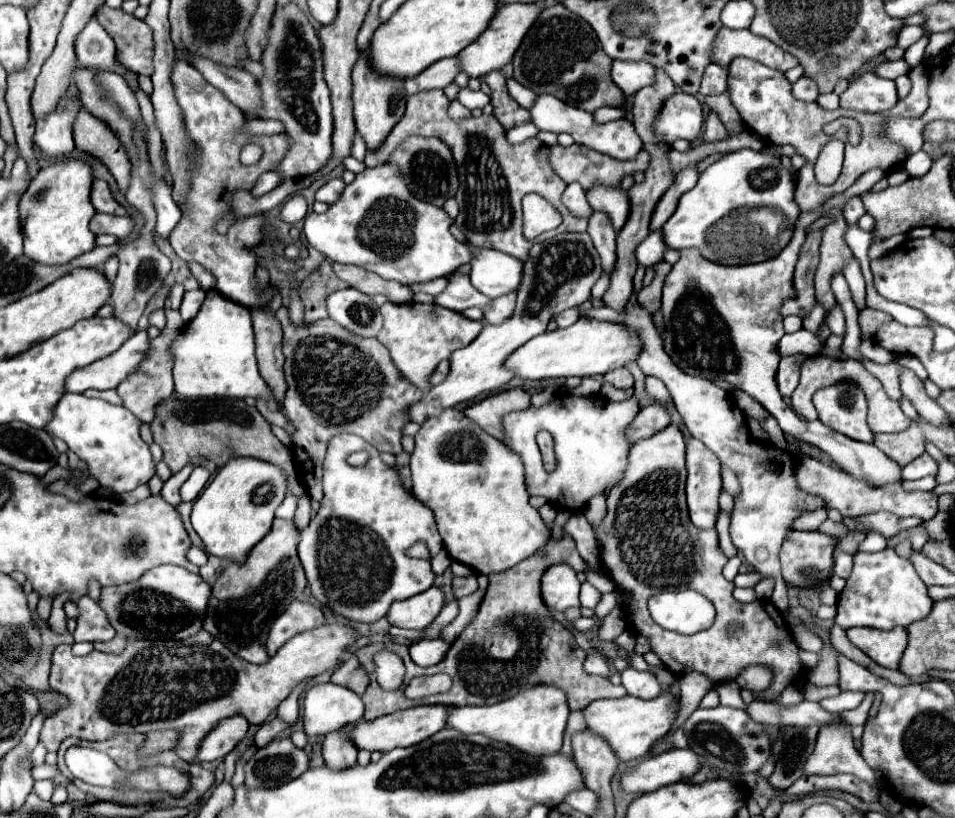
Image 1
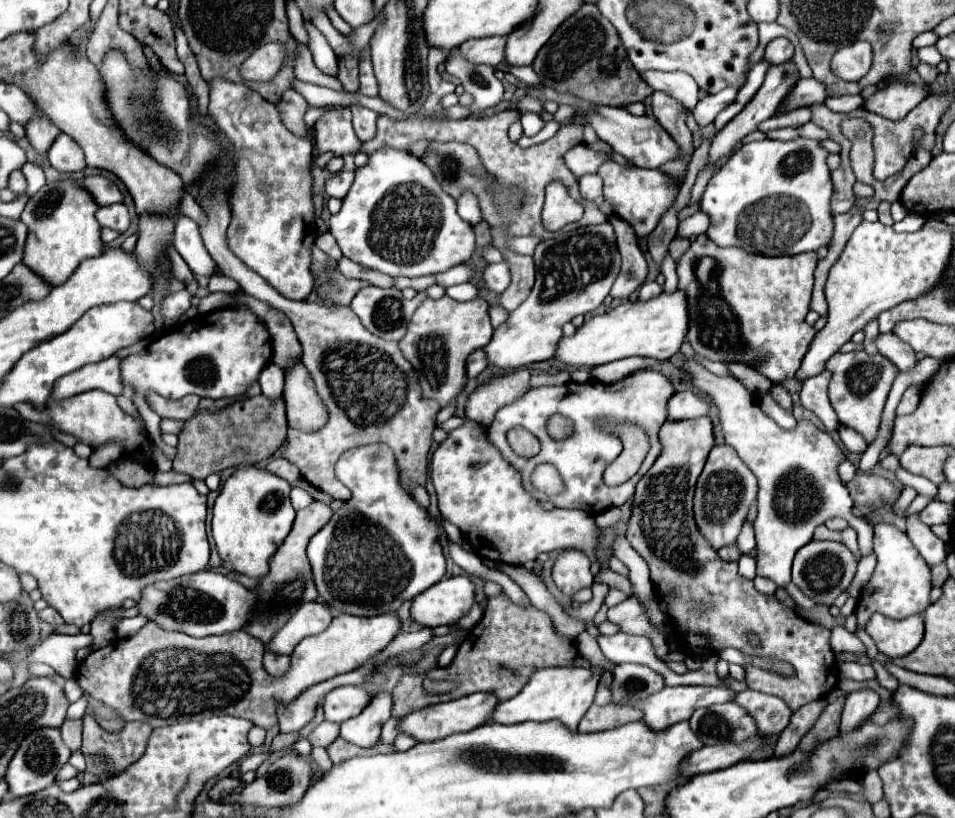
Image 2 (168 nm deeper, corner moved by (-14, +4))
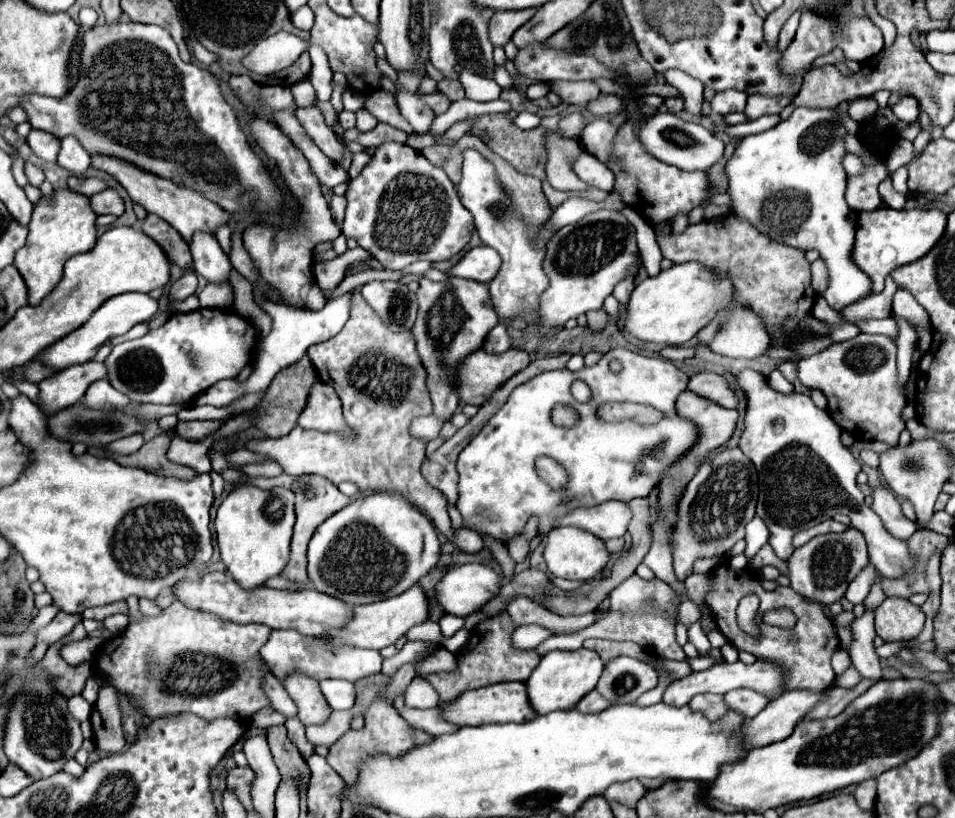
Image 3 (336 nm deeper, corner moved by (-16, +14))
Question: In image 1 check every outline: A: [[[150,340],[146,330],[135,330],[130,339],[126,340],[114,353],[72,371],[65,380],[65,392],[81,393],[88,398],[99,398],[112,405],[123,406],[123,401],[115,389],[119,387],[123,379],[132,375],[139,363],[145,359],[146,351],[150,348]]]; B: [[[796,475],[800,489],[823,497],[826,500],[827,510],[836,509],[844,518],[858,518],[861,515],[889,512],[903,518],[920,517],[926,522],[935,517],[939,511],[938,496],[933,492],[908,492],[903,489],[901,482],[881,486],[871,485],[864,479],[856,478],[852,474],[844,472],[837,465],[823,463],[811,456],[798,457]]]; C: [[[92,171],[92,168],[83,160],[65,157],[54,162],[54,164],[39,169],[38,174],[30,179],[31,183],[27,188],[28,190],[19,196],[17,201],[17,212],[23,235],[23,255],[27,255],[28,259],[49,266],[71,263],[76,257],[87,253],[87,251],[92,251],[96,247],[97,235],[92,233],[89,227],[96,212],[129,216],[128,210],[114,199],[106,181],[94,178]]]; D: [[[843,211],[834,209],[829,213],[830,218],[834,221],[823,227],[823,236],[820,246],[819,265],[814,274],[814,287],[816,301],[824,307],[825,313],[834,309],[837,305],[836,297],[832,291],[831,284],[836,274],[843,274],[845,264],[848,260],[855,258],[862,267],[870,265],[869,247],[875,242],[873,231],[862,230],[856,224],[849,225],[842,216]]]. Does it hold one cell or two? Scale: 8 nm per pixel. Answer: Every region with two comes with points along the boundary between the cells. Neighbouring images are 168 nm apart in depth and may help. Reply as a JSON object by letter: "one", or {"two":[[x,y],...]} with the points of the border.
{"A":{"two":[[114,390],[87,389],[82,393]]},"B":"one","C":{"two":[[94,178],[89,188],[88,199],[97,211]]},"D":{"two":[[849,225],[845,230],[844,239],[854,257]]}}

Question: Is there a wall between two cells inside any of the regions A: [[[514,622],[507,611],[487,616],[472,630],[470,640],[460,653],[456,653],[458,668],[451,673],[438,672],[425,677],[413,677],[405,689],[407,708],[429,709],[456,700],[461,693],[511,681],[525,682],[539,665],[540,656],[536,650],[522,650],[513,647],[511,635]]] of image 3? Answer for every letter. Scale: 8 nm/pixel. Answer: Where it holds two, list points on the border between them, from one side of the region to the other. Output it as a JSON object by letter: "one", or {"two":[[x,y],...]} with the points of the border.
{"A":{"two":[[425,677],[437,692],[441,703]]}}

